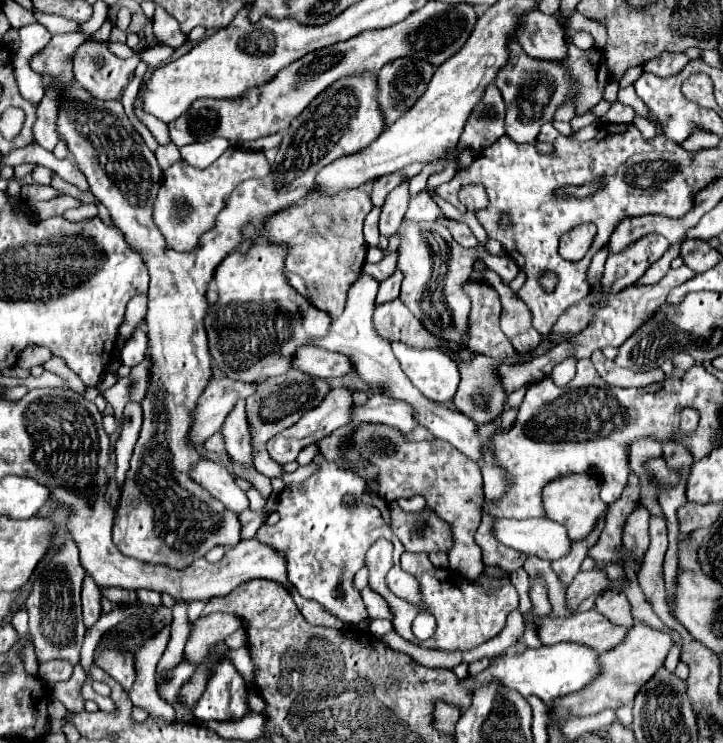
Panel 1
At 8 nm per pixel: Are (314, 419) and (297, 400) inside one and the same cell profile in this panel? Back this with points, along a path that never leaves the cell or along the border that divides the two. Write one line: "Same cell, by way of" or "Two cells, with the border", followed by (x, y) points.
Two cells, with the border (276, 436), (283, 430), (297, 424), (309, 410), (318, 406), (318, 403), (321, 403), (322, 399), (325, 399), (325, 396), (331, 390)

